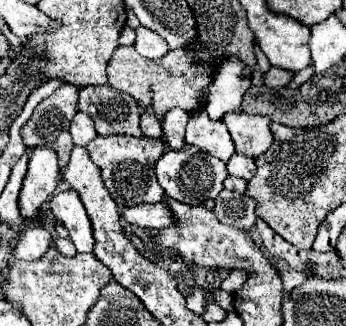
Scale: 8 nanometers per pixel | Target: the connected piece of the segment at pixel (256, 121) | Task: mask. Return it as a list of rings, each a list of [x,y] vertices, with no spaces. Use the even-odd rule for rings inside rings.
[[[230,112],[222,118],[222,122],[228,126],[238,154],[258,158],[272,146],[272,120],[268,116]]]

